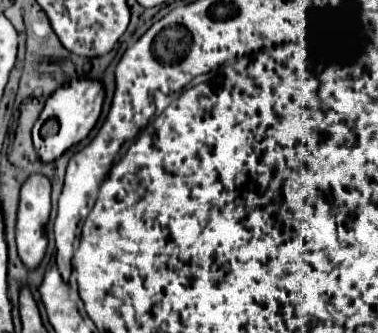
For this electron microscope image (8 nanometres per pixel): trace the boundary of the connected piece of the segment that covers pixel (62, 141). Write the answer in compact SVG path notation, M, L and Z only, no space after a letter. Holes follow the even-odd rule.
M74 79L68 85L60 87L46 103L42 115L38 117L34 129L32 129L32 137L34 137L34 149L40 157L42 163L54 163L56 159L60 159L68 149L72 149L74 145L78 145L82 139L88 137L88 133L92 131L92 127L96 125L96 119L100 115L102 109L102 101L104 101L104 89L102 83L98 81L88 81L88 79ZM48 119L56 119L58 121L58 131L42 131L42 127L46 125Z

